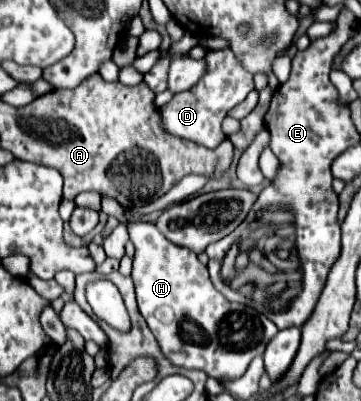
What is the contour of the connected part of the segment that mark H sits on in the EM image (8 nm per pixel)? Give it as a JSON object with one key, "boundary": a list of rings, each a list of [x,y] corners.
{"boundary":[[[142,217],[132,219],[128,225],[128,233],[130,233],[130,241],[136,247],[132,279],[136,285],[138,309],[146,319],[150,331],[154,333],[166,359],[170,359],[170,363],[174,363],[176,367],[204,371],[208,377],[214,377],[220,383],[240,379],[246,367],[250,365],[250,361],[264,353],[270,339],[278,333],[278,327],[264,313],[242,303],[230,303],[222,293],[218,293],[208,277],[206,265],[198,261],[196,253],[170,243],[158,231],[156,223],[146,221]]]}

